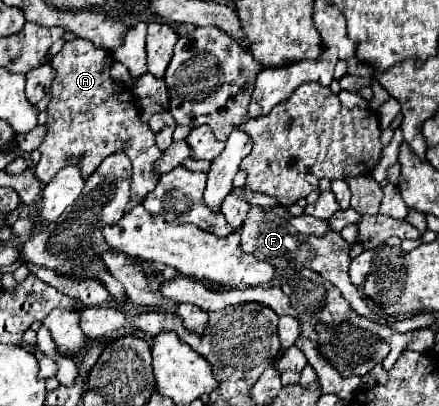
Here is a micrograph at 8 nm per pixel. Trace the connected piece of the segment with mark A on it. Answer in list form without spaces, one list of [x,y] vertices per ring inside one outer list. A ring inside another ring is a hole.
[[[75,38],[65,42],[61,52],[51,60],[55,68],[55,80],[49,88],[53,98],[47,106],[47,136],[39,146],[41,160],[35,166],[35,176],[41,184],[49,184],[55,174],[65,166],[77,166],[83,178],[89,178],[103,158],[125,152],[131,160],[131,198],[145,198],[153,190],[159,176],[155,164],[163,152],[155,144],[155,136],[149,126],[141,120],[137,98],[127,86],[111,80],[111,52],[95,48],[89,40]]]

